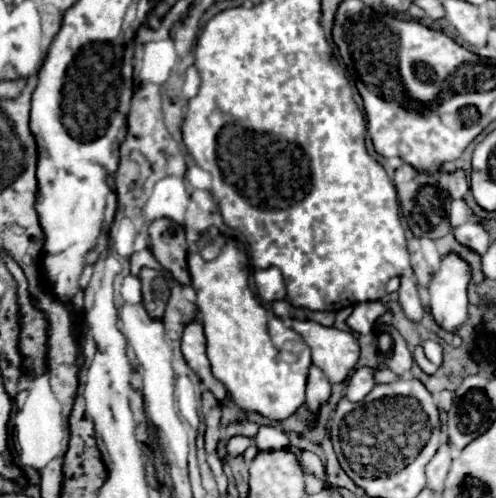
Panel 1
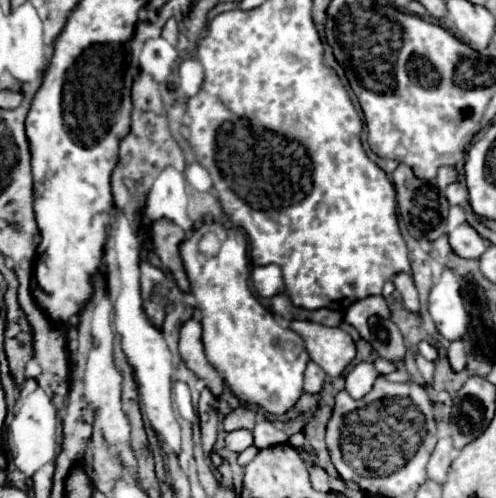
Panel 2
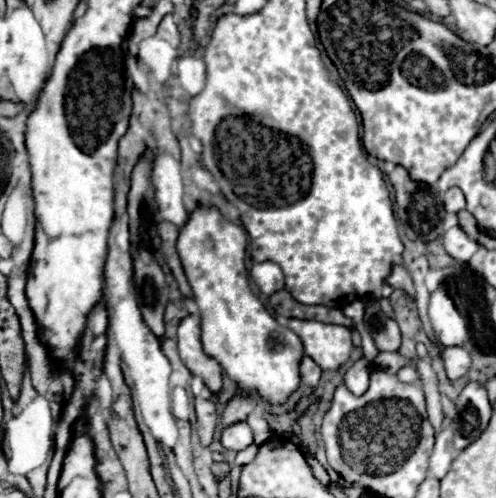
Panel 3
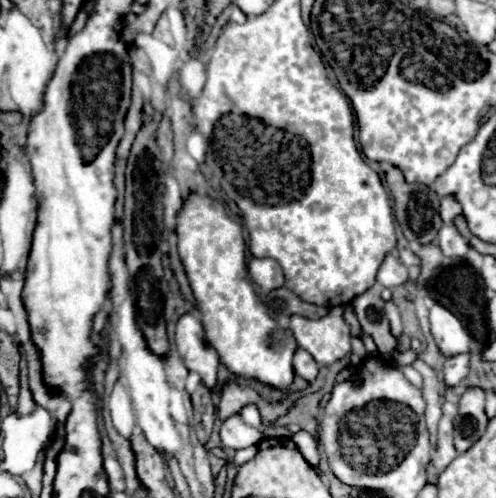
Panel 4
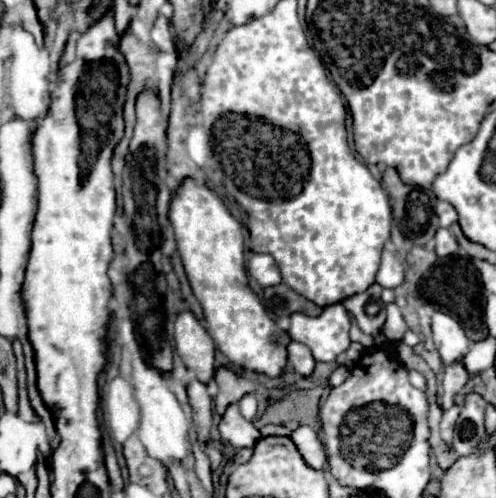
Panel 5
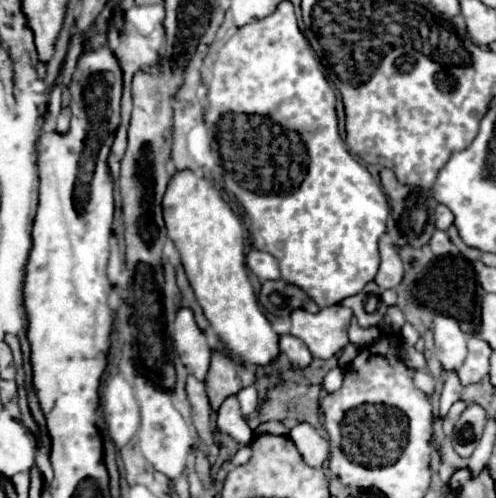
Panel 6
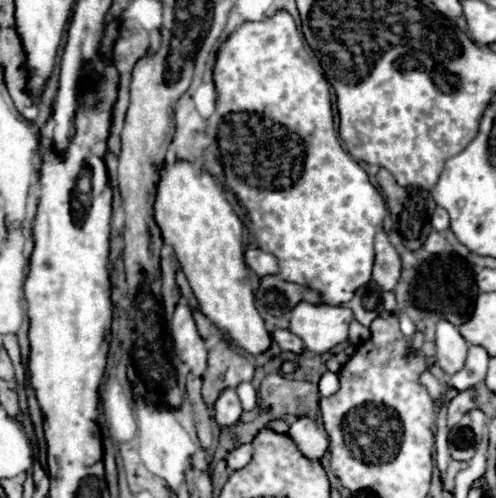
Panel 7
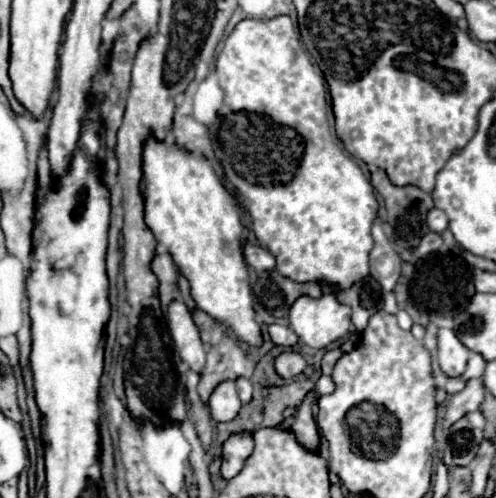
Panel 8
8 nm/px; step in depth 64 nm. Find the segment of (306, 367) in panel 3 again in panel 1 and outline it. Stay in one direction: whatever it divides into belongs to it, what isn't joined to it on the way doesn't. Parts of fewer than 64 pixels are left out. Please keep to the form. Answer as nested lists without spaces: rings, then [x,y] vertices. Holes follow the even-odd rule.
[[[310,366],[308,370],[308,384],[306,384],[306,404],[310,408],[310,412],[318,412],[320,404],[326,402],[330,396],[330,382],[328,376],[324,376],[324,372],[320,372],[320,368]]]

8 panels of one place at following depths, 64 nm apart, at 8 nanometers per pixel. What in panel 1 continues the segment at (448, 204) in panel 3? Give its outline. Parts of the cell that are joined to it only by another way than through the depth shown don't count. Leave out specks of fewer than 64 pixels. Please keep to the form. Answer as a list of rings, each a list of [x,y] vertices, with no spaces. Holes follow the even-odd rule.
[[[462,170],[448,174],[448,178],[446,178],[446,190],[450,192],[450,196],[452,196],[454,200],[464,198],[464,196],[470,192],[468,180],[464,178],[464,172],[462,172]]]

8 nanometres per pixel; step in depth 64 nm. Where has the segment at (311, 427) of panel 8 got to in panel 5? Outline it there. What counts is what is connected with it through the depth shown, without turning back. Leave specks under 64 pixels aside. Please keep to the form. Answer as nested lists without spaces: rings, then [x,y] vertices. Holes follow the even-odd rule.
[[[298,426],[292,432],[290,438],[292,438],[292,442],[296,444],[296,448],[302,454],[304,462],[310,468],[316,468],[316,470],[324,468],[324,464],[326,464],[326,452],[324,452],[322,440],[318,438],[318,432],[314,432],[310,426]]]

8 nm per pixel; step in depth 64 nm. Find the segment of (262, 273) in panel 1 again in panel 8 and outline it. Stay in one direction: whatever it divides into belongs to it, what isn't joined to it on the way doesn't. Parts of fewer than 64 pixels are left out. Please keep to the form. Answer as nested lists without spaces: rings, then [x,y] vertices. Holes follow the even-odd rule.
[[[246,244],[246,246],[244,246],[244,260],[246,260],[246,264],[248,264],[250,268],[254,268],[254,270],[258,270],[258,272],[262,272],[262,270],[272,270],[272,268],[276,266],[274,256],[272,256],[266,248],[262,248],[262,246],[258,246],[258,244]]]

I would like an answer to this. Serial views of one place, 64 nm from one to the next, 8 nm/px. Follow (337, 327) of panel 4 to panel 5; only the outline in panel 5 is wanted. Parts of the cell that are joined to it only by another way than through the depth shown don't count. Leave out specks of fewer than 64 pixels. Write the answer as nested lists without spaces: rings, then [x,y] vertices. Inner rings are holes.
[[[332,304],[322,310],[320,316],[292,314],[292,326],[288,330],[292,340],[306,344],[318,362],[334,362],[350,346],[348,338],[350,314],[342,304]]]

